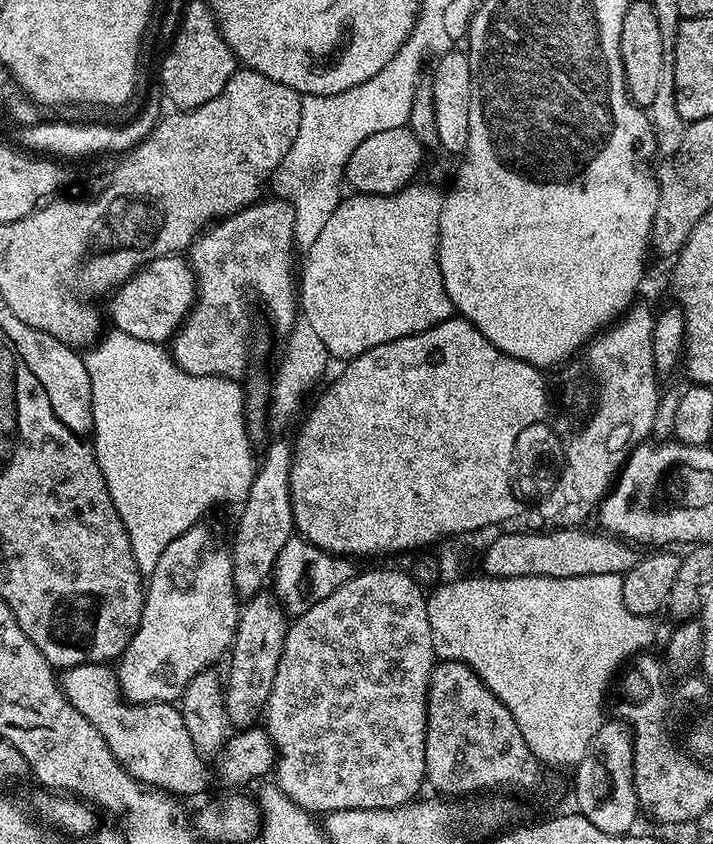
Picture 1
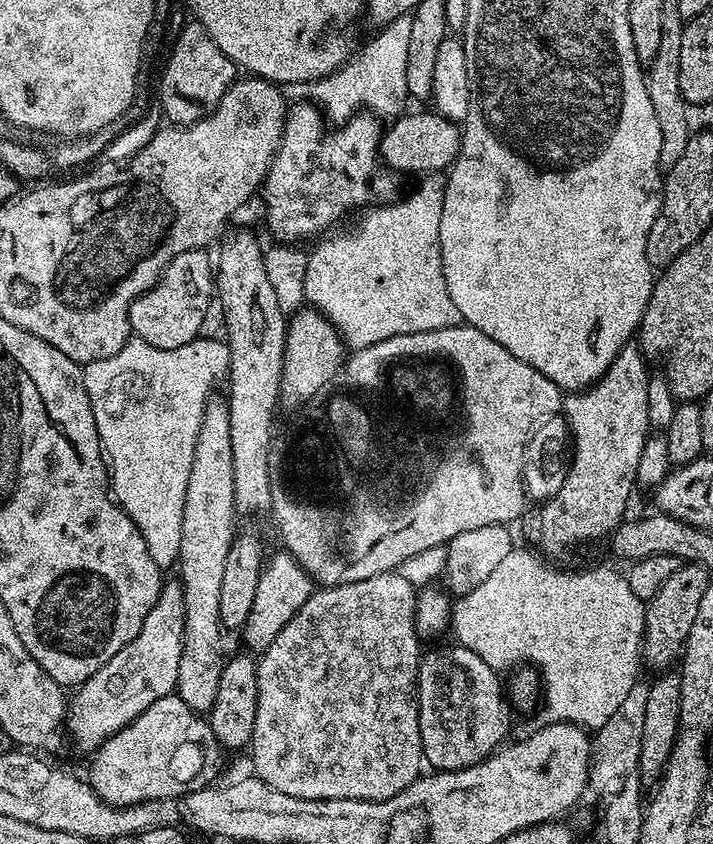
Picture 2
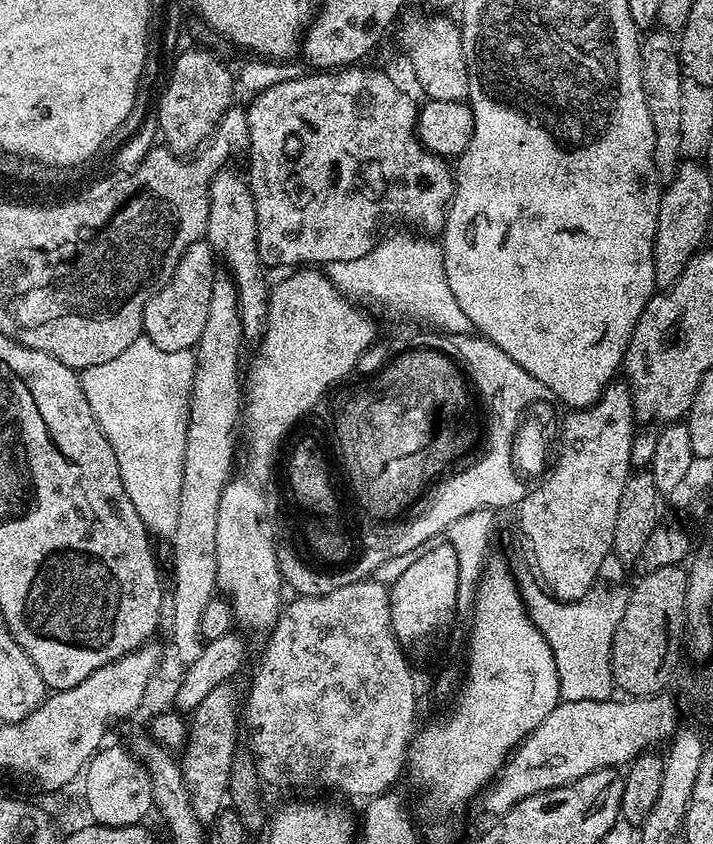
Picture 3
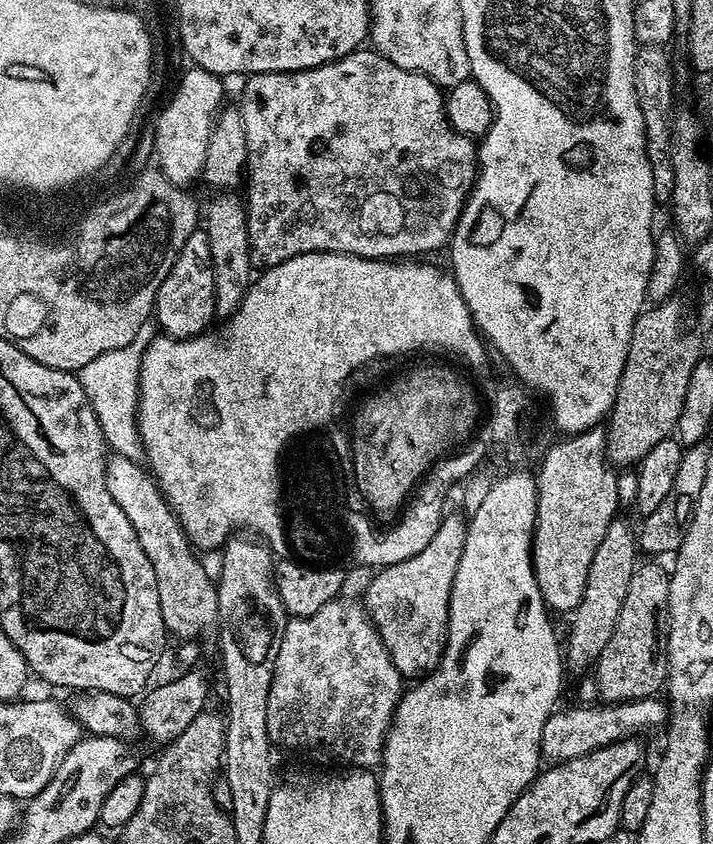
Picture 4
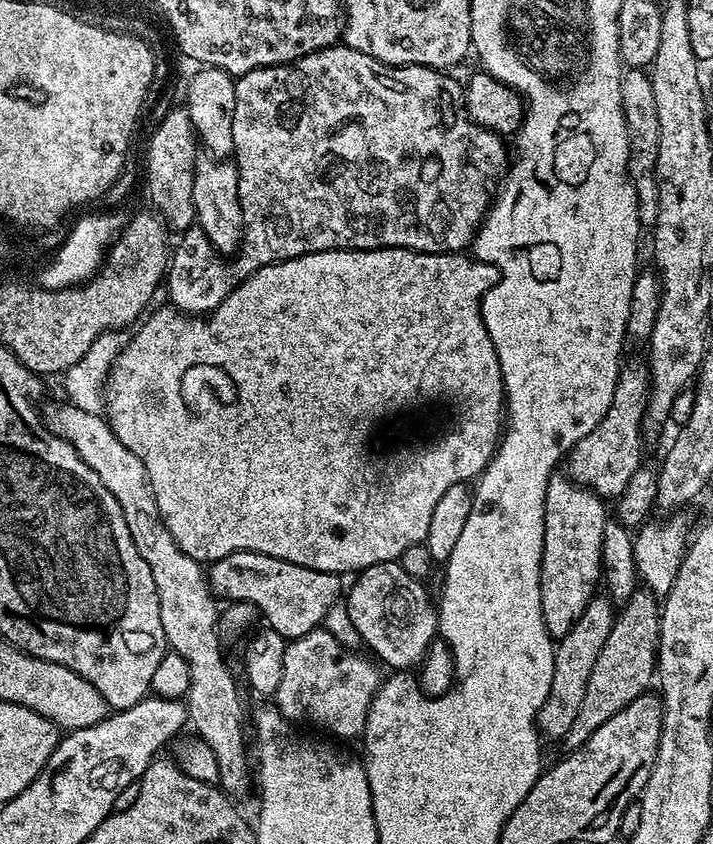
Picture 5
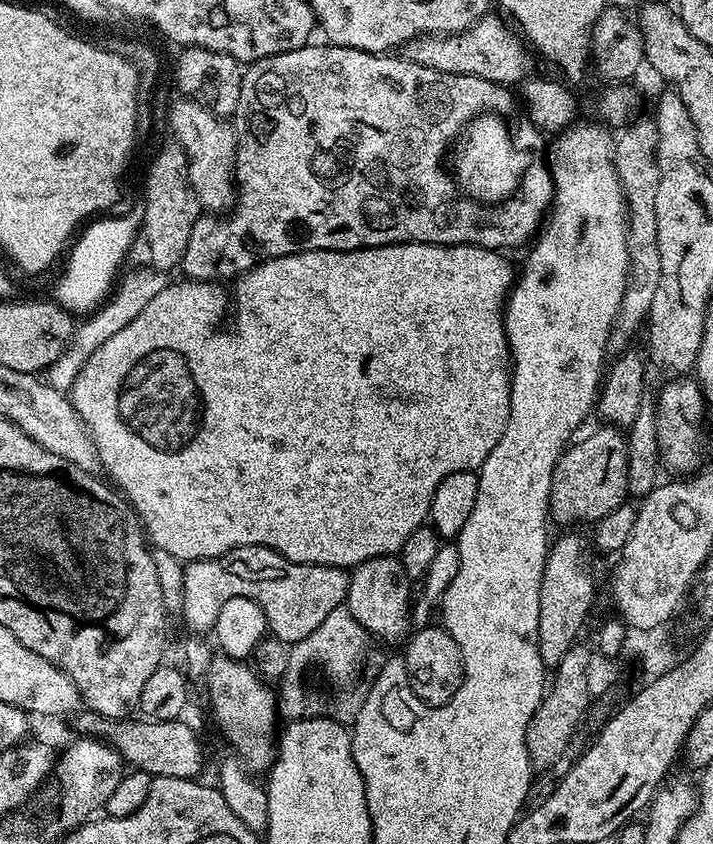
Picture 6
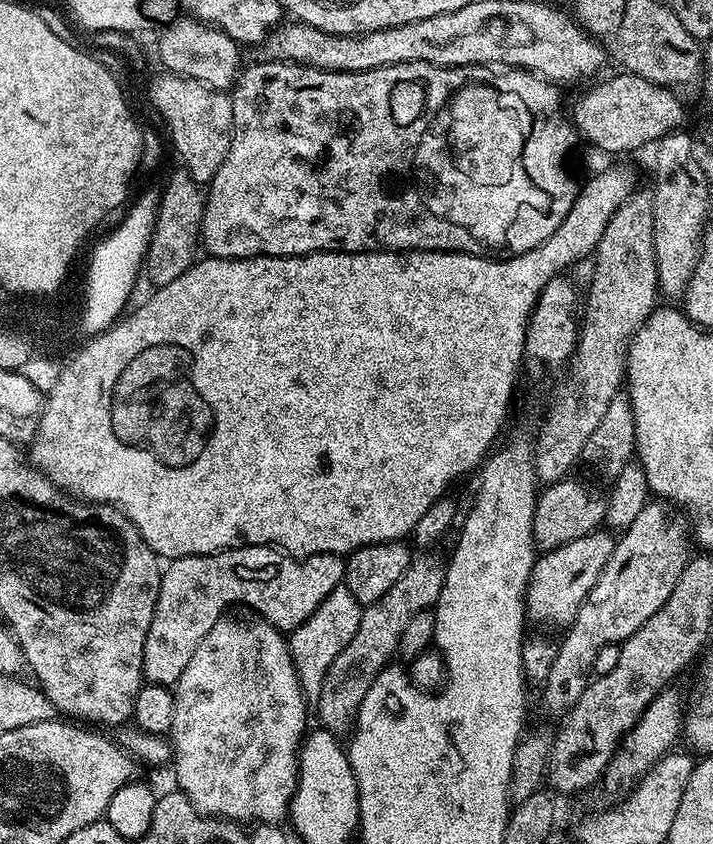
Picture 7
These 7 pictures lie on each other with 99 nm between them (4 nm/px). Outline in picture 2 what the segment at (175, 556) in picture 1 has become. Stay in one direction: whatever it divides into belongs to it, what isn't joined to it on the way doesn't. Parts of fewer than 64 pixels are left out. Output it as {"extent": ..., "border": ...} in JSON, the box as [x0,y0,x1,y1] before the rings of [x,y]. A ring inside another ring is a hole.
{"extent":[66,578,184,754],"border":[[[172,578],[172,581],[165,583],[161,587],[158,594],[158,602],[150,610],[150,614],[146,614],[146,622],[142,622],[142,630],[138,634],[138,638],[134,638],[126,646],[122,646],[122,650],[118,650],[118,654],[114,654],[114,658],[110,658],[110,662],[106,662],[106,666],[102,666],[102,670],[98,670],[88,681],[82,685],[79,685],[75,689],[74,695],[71,697],[70,703],[66,708],[66,732],[72,735],[72,740],[81,748],[82,751],[88,752],[88,754],[95,753],[96,749],[100,747],[104,741],[111,738],[118,730],[122,730],[133,720],[138,718],[138,714],[142,714],[142,710],[146,710],[150,706],[154,706],[154,702],[158,702],[158,698],[163,696],[170,696],[175,693],[176,683],[178,682],[178,662],[182,662],[182,646],[184,645],[184,589],[180,587],[179,579]]]}

